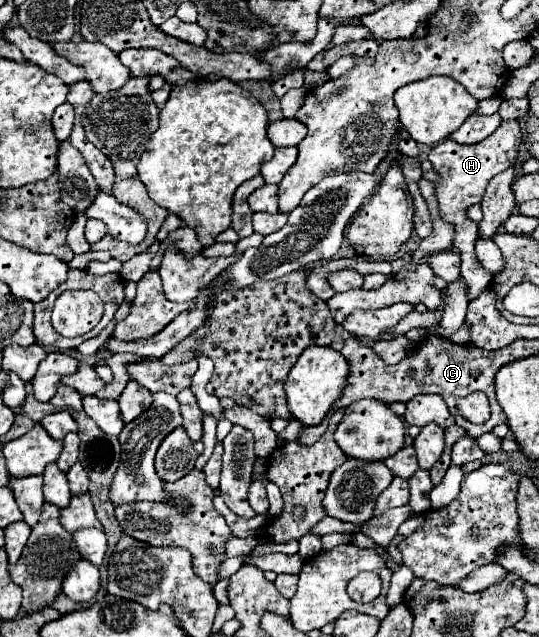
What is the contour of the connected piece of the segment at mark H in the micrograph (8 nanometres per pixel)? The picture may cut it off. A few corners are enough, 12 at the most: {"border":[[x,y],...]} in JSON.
{"border":[[502,121],[480,143],[446,139],[428,155],[440,217],[470,299],[492,275],[478,265],[466,209],[516,163],[522,129]]}

